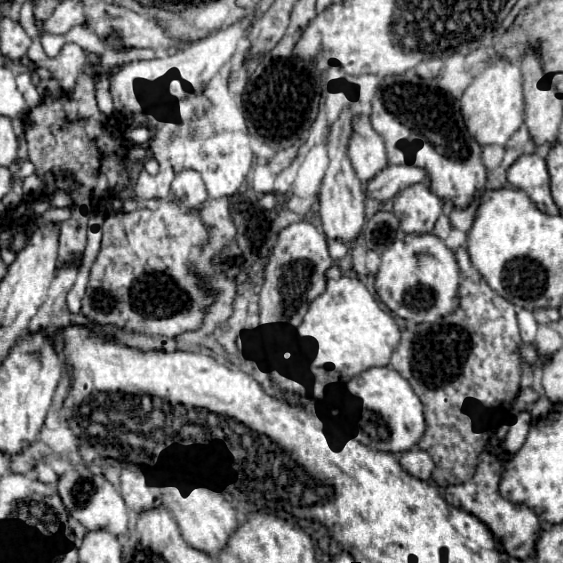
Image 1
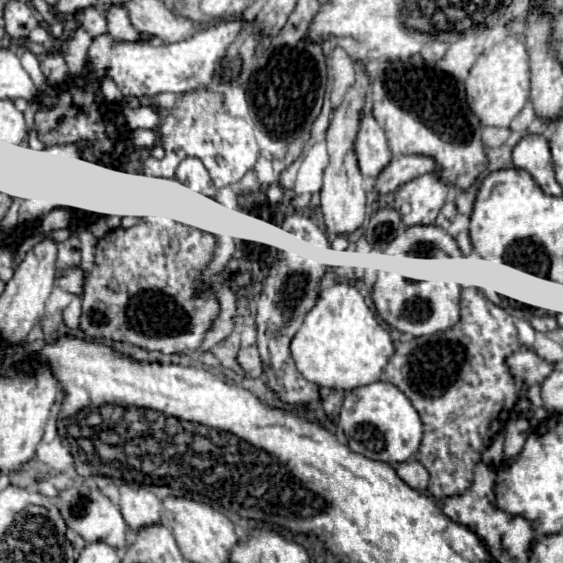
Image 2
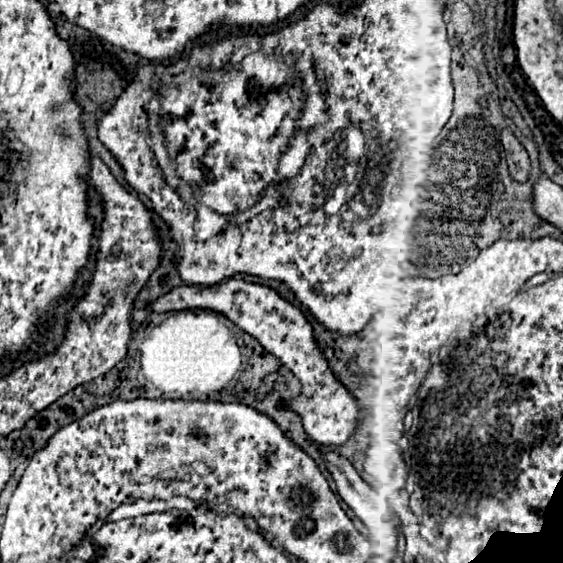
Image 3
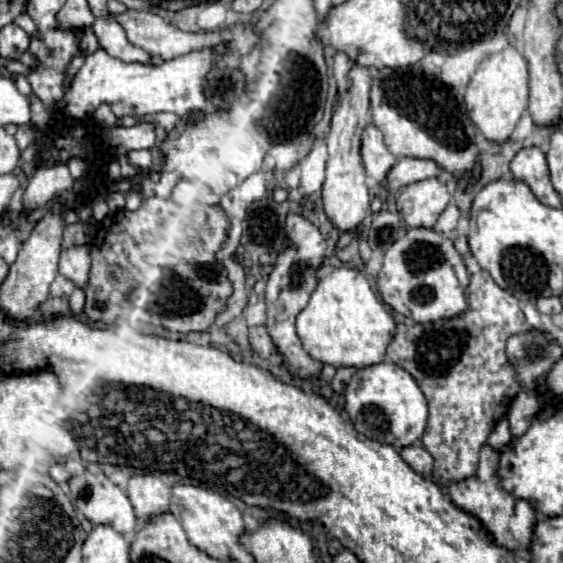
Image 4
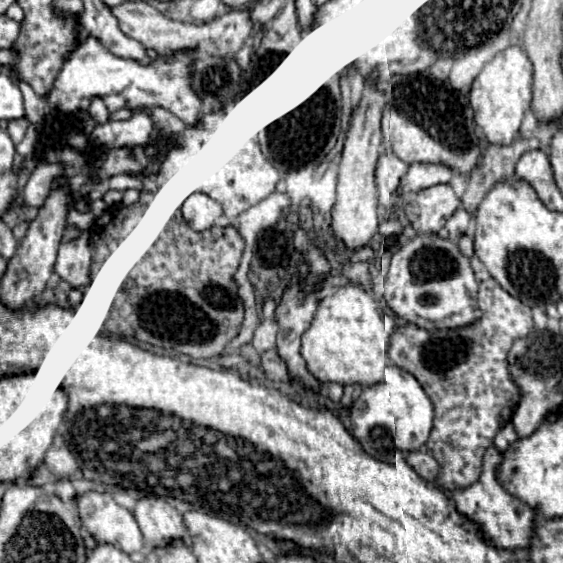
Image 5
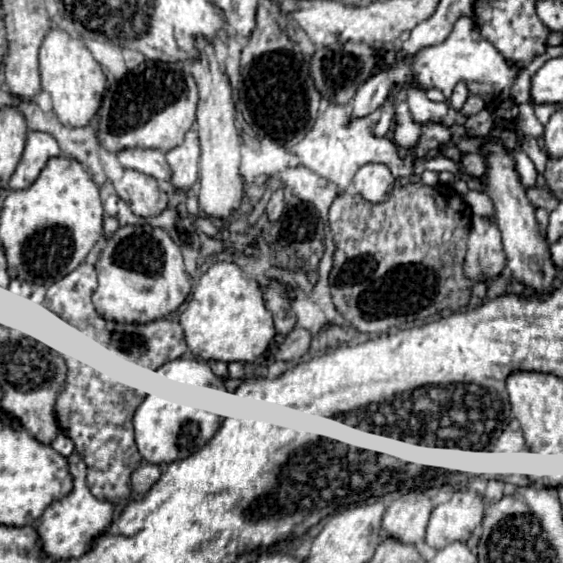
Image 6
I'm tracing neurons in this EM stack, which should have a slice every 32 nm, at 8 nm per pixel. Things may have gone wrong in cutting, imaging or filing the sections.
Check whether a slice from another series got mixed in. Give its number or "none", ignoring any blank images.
3

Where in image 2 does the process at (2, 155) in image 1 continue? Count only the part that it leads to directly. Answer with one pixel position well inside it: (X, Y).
(1, 119)

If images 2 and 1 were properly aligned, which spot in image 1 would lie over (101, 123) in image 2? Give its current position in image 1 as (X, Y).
(96, 141)

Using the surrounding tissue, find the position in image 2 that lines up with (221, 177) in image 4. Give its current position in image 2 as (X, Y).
(224, 172)

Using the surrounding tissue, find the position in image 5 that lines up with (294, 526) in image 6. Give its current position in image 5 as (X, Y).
(279, 534)

